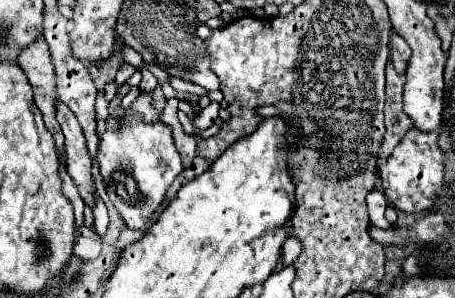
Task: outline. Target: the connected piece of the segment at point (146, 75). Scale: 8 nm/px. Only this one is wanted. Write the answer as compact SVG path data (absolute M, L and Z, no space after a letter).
M139 68L141 74L143 74L143 80L141 80L141 92L153 92L157 88L157 78L147 70L147 68Z

